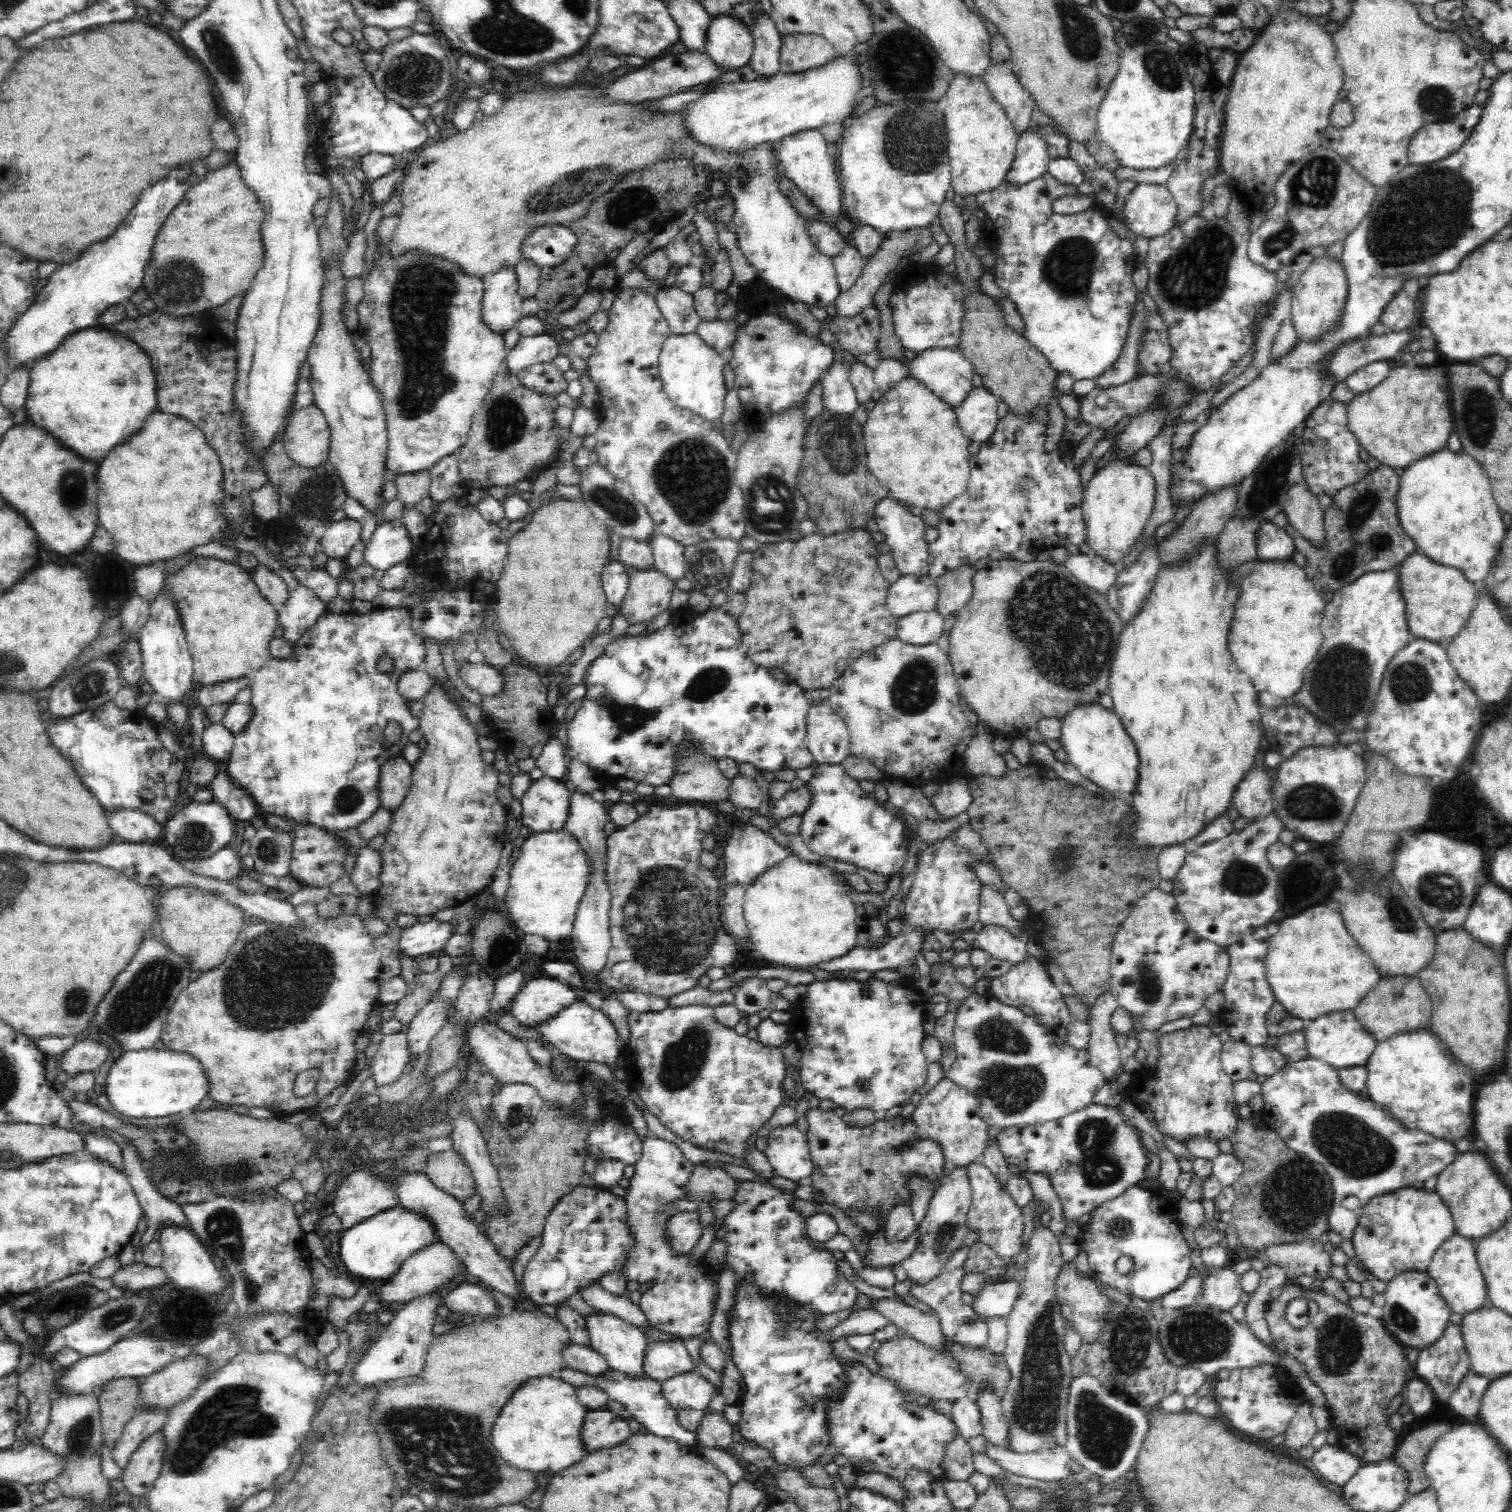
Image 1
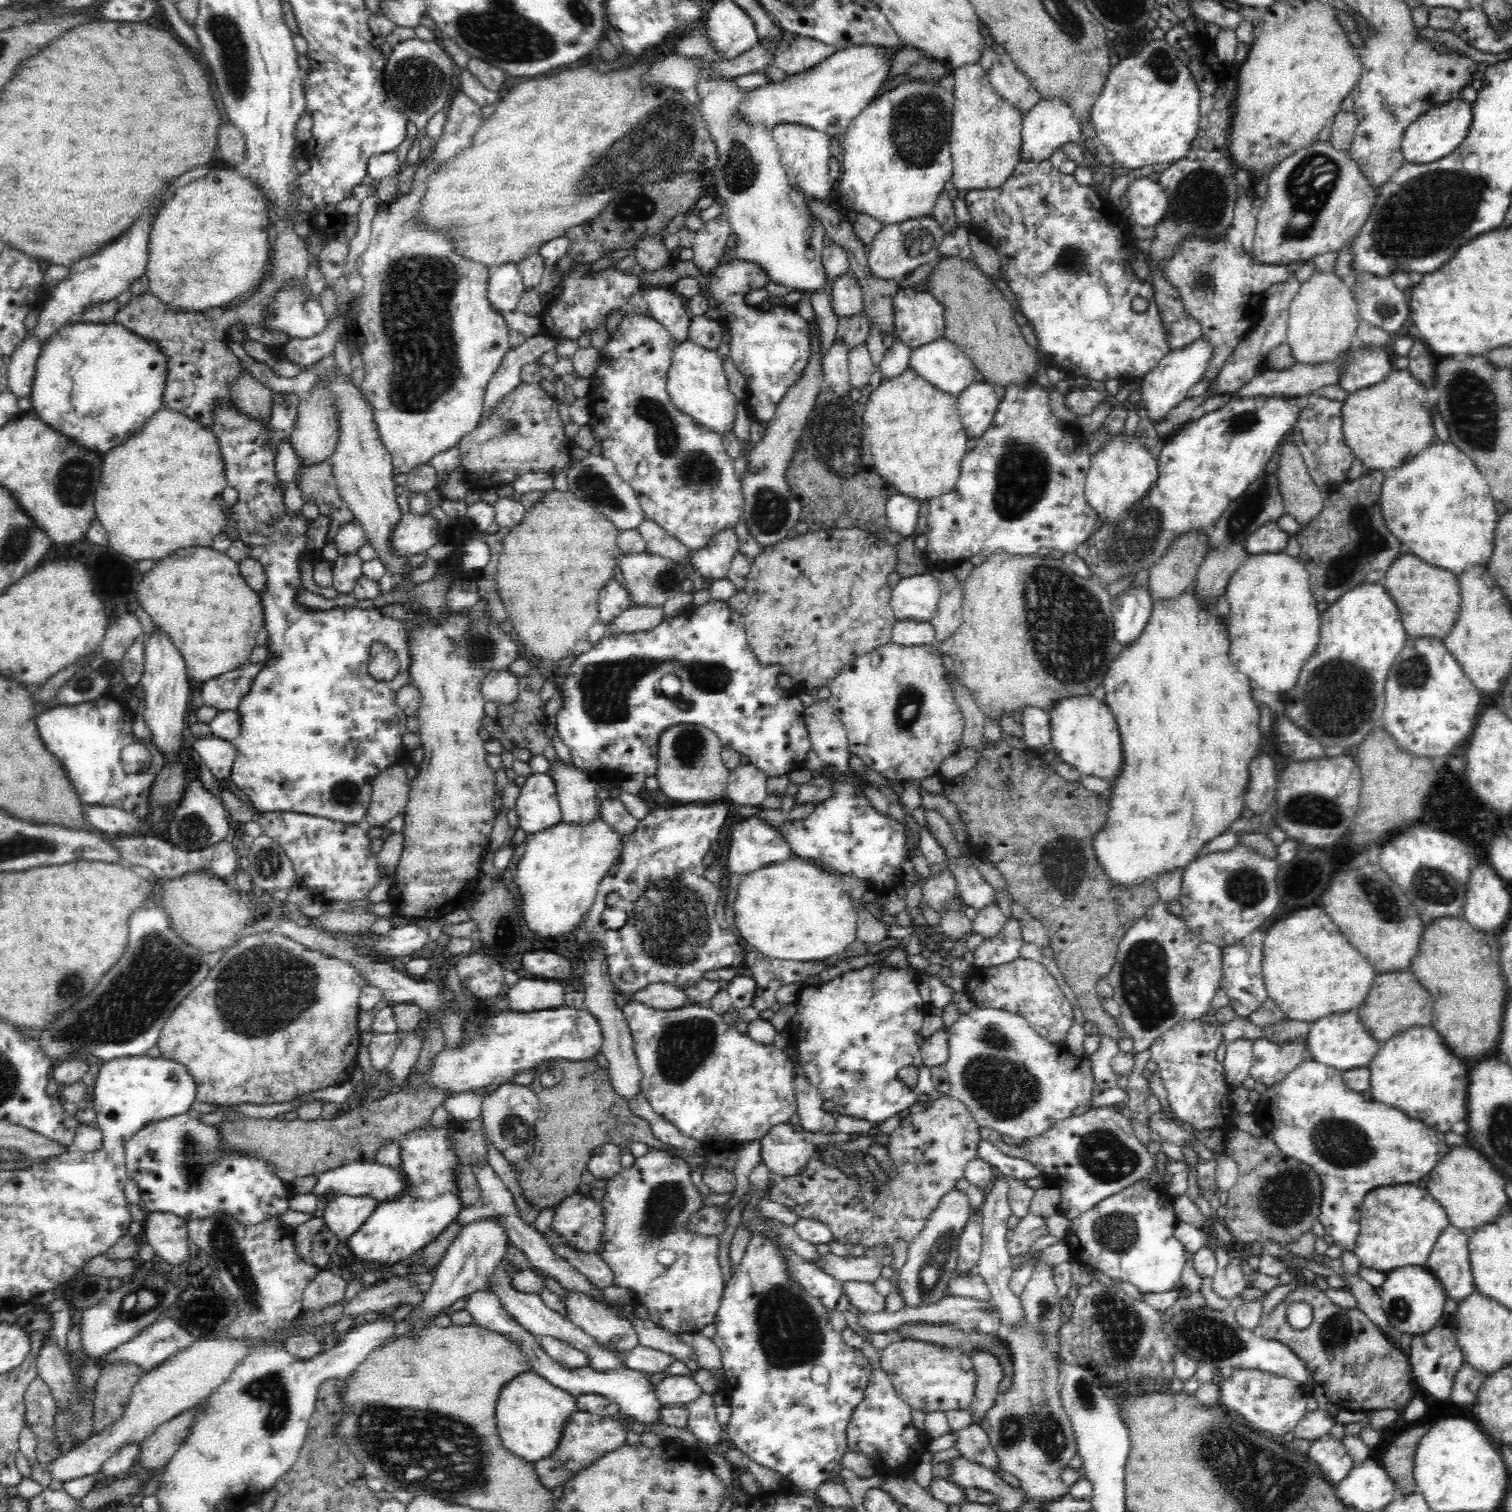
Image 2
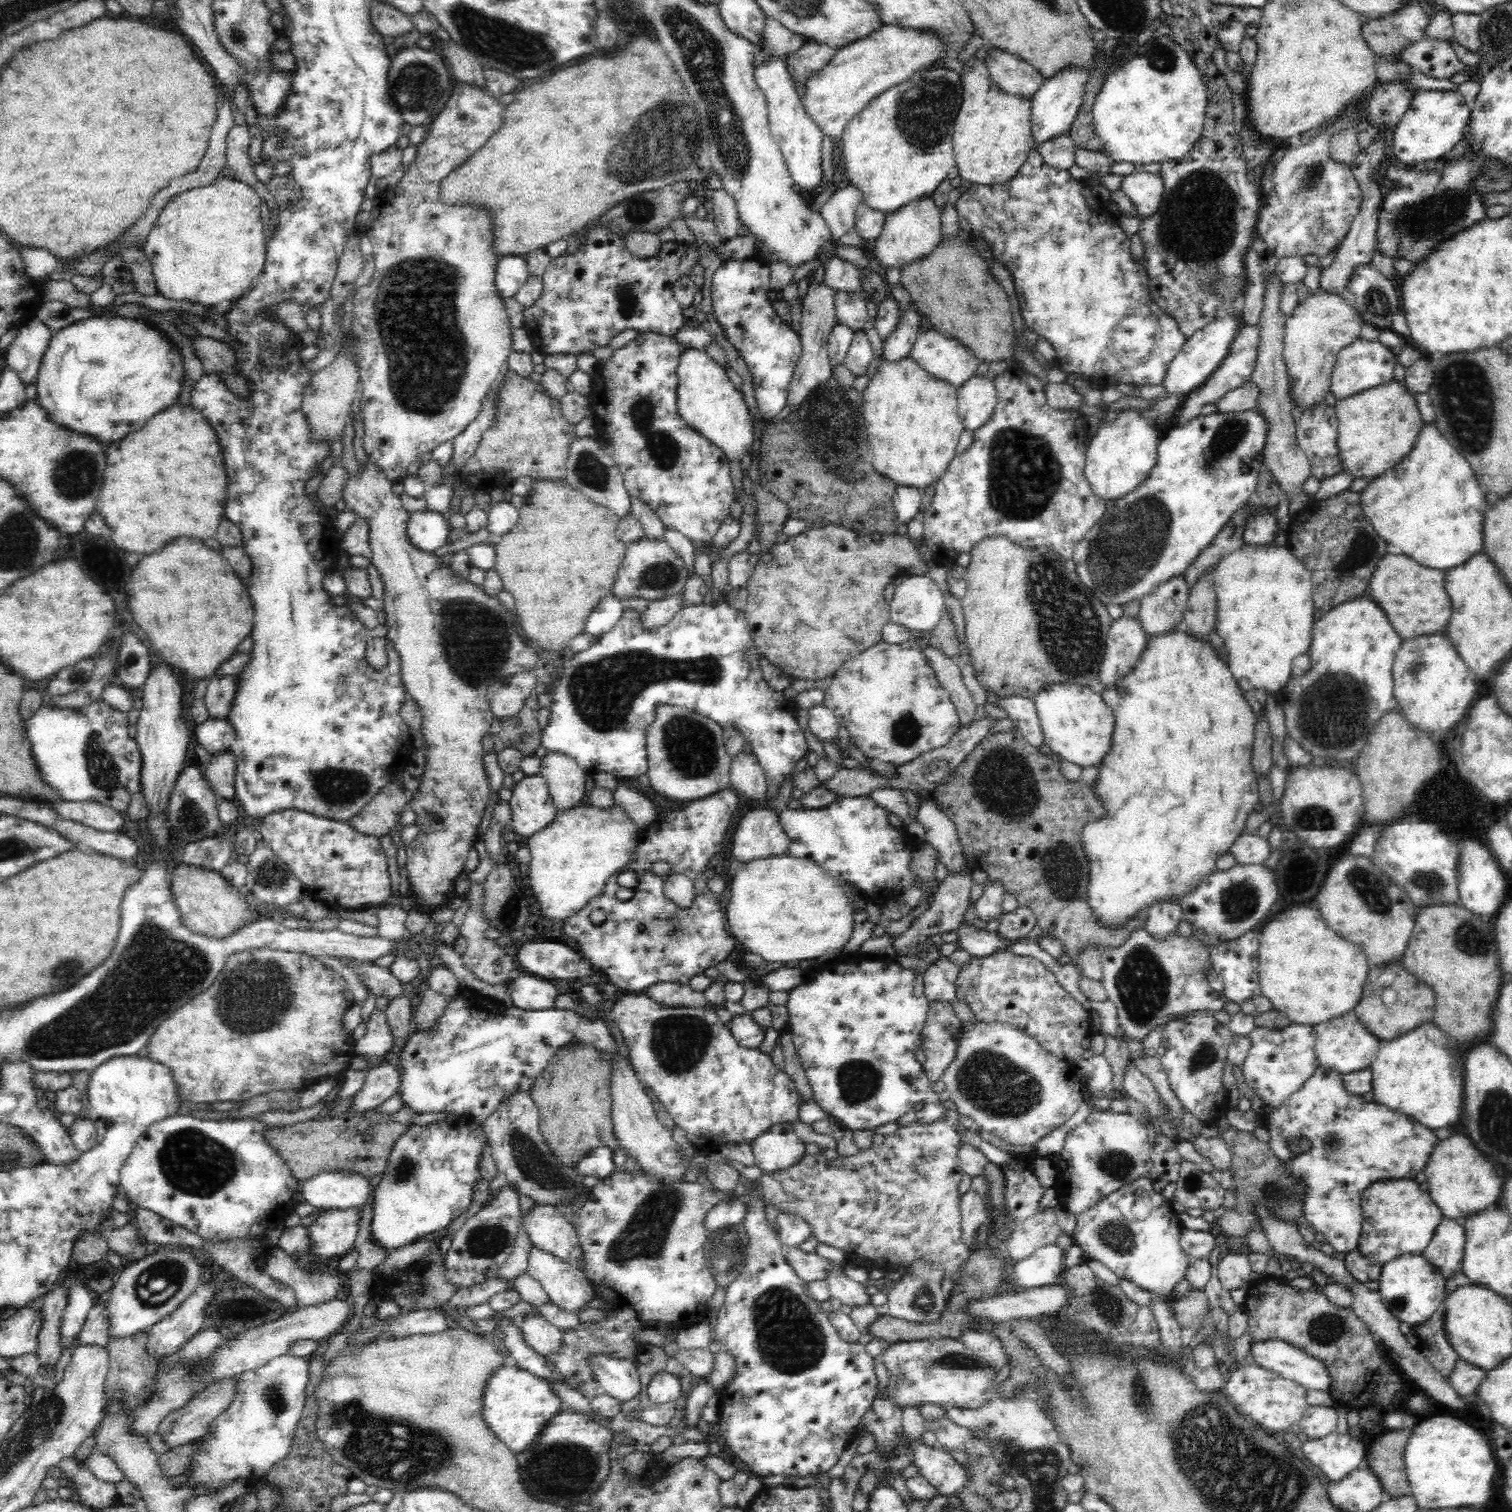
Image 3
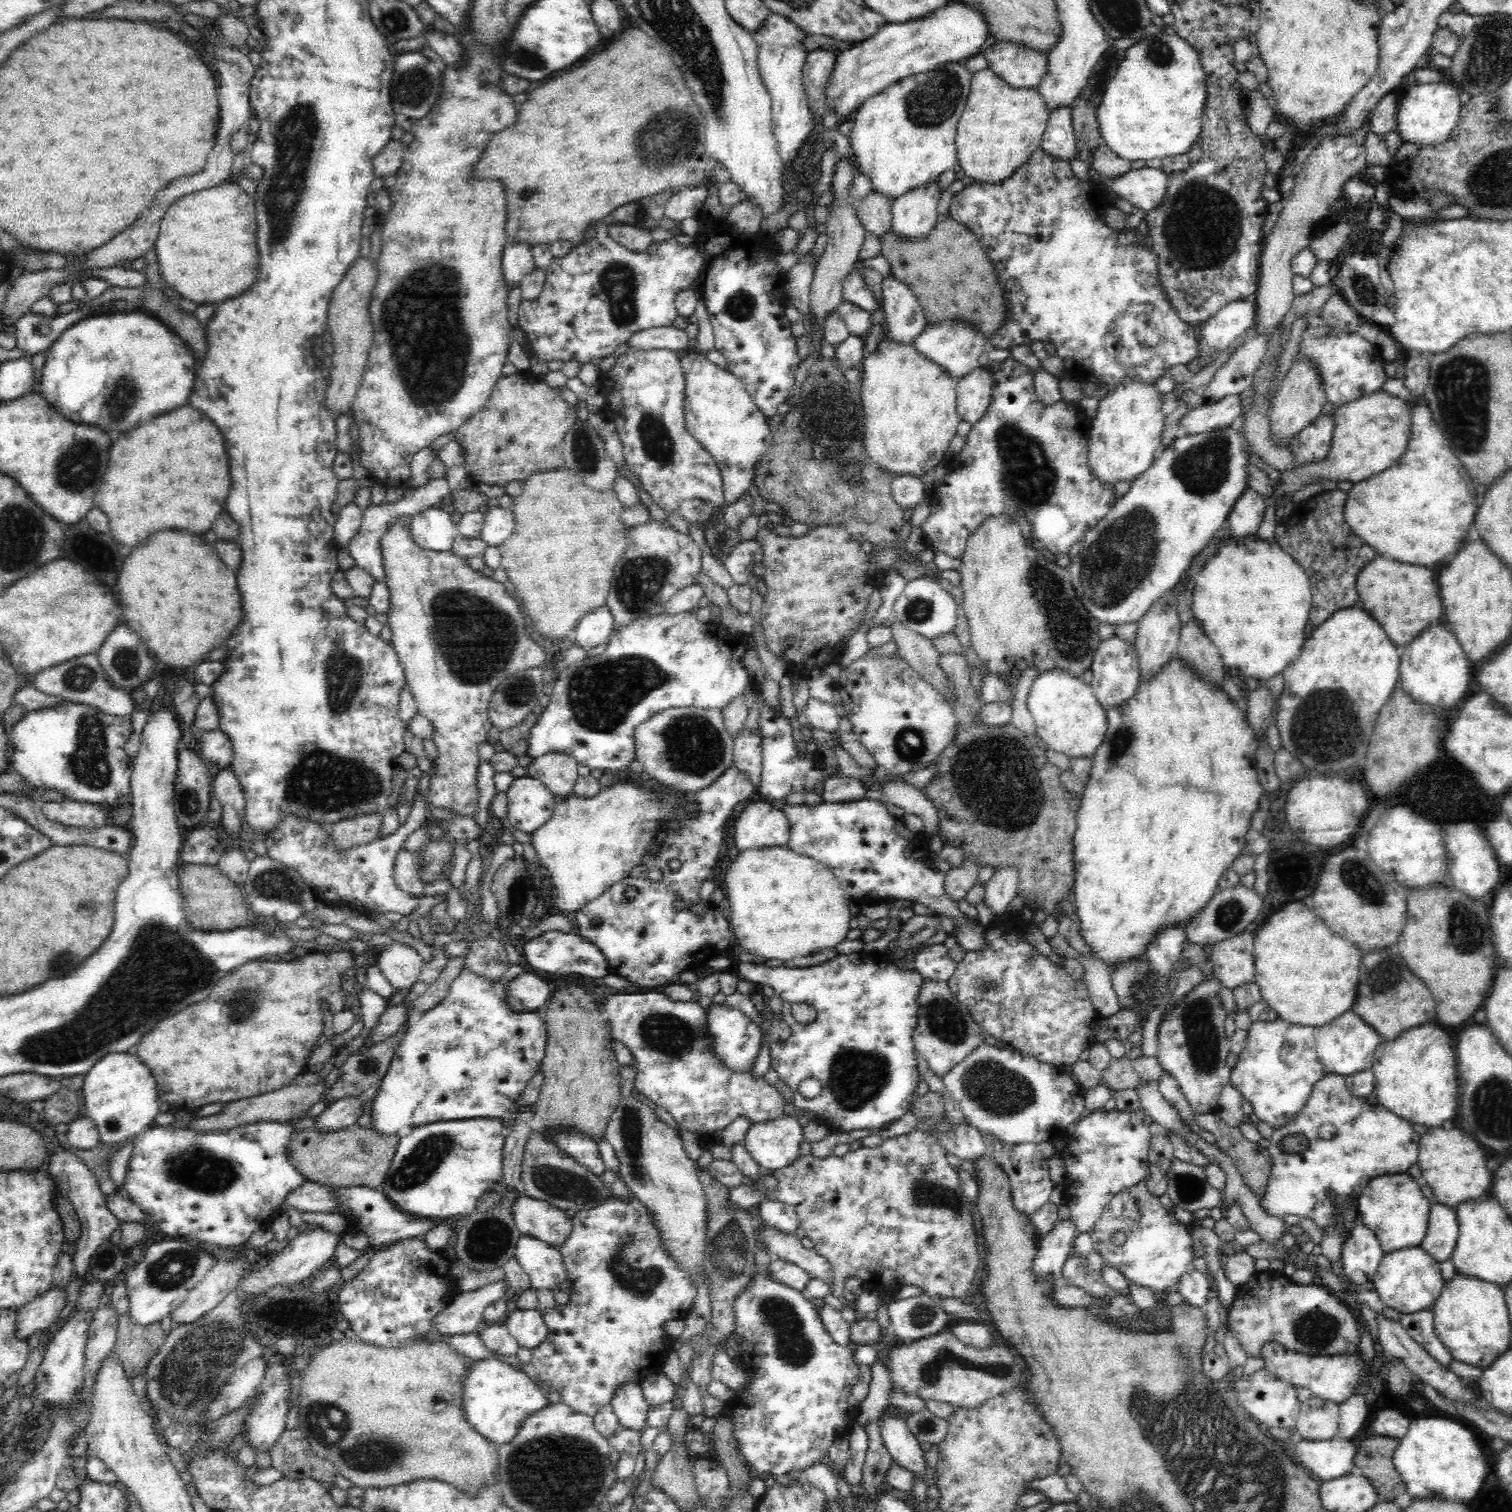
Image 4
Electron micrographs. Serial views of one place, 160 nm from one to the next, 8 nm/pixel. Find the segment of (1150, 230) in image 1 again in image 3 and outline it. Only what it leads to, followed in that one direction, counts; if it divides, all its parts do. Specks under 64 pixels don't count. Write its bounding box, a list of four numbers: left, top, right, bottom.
[1119,172,1164,219]

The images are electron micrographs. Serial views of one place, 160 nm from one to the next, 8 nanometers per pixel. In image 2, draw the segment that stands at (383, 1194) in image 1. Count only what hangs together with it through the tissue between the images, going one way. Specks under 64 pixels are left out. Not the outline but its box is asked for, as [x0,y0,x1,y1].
[322,1194,379,1242]

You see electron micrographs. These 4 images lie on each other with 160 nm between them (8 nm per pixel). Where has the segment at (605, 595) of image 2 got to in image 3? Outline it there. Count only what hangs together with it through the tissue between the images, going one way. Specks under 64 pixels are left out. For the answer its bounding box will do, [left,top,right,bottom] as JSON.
[584,596,626,638]

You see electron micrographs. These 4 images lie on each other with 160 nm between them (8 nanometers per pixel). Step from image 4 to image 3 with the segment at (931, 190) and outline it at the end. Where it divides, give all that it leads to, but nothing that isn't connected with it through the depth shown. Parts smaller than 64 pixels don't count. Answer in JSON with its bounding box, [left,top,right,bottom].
[874,196,942,269]

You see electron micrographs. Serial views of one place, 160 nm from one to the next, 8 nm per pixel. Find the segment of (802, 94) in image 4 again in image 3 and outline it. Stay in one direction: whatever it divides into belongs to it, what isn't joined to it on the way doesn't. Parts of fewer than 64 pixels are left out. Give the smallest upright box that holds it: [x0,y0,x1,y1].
[755,55,823,188]

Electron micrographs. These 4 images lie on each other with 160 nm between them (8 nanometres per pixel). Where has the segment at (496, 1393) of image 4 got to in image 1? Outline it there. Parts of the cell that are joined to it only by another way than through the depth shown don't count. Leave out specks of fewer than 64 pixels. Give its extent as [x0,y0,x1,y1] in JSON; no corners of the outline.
[491,1376,587,1473]

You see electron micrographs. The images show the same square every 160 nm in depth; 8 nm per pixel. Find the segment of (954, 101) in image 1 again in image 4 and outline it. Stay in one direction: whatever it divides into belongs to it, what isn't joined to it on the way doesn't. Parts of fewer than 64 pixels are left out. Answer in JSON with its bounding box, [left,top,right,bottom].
[956,68,1051,184]

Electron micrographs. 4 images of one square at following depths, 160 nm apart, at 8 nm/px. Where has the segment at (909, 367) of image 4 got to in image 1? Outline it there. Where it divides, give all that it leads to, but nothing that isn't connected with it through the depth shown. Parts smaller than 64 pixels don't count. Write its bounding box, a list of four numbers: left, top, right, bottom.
[863,376,971,511]

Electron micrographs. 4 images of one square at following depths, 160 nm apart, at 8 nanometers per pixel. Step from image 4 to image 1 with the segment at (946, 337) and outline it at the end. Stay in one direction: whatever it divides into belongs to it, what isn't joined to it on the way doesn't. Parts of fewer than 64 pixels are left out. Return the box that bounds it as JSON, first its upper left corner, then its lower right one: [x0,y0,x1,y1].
[908,347,975,406]

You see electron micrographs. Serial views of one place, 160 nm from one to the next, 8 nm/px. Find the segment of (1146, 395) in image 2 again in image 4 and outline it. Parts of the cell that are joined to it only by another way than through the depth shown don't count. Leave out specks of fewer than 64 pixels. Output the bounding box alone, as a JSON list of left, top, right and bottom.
[1196,294,1256,363]

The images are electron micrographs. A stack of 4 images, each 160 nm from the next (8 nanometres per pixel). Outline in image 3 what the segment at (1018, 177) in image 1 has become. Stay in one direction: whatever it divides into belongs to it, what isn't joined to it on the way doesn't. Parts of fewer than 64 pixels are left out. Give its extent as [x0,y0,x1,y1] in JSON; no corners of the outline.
[1030,66,1092,145]

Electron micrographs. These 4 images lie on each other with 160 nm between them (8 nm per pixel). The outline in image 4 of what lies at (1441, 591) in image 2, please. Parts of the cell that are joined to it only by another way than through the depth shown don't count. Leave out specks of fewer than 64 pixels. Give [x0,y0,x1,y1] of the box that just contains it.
[1356,554,1443,650]

